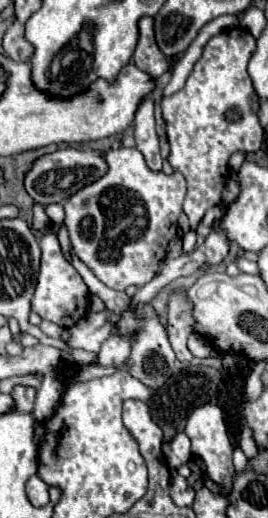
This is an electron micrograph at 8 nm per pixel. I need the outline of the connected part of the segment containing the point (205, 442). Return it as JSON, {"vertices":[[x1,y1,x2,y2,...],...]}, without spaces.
{"vertices":[[211,402,205,406,195,408,195,412,191,412,185,432,191,440,191,450,195,456,199,456,205,464,207,464,207,474,211,480,215,480,221,486,221,492,229,492,231,490,231,478,235,474,235,468,231,464,231,454,233,454,233,446,229,442,229,434,227,434,227,426,225,426,225,418,223,418,223,410,219,406,213,406]]}

